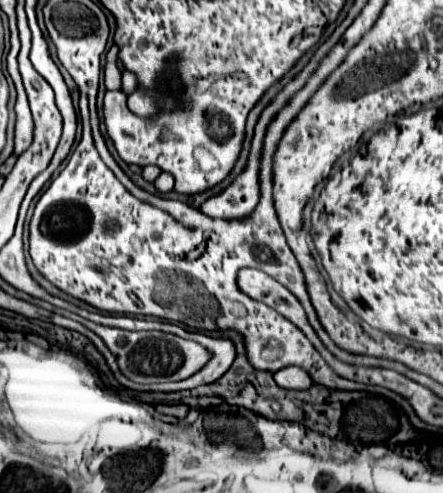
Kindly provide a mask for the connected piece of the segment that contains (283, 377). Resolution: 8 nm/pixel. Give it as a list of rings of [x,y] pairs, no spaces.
[[[290,366],[290,368],[284,368],[284,370],[276,372],[274,380],[284,390],[308,390],[312,386],[310,376],[302,368],[298,368],[298,366]]]

